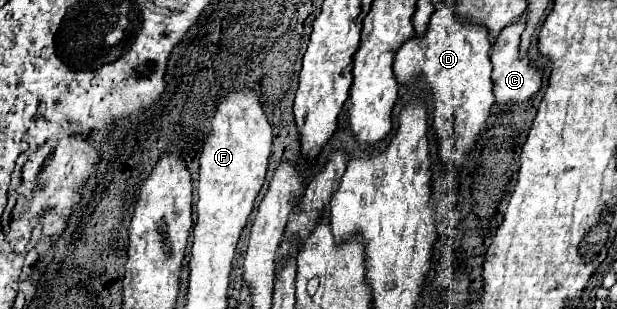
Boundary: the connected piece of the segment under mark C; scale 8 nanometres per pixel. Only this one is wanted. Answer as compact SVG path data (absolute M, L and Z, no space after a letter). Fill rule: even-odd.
M520 18L516 24L506 26L496 42L494 42L494 52L492 52L492 82L494 82L494 96L496 96L496 104L504 106L504 104L528 104L532 94L536 94L540 90L540 76L542 72L532 68L528 58L520 58L518 52L518 44L520 44L520 34L524 30L524 18Z

